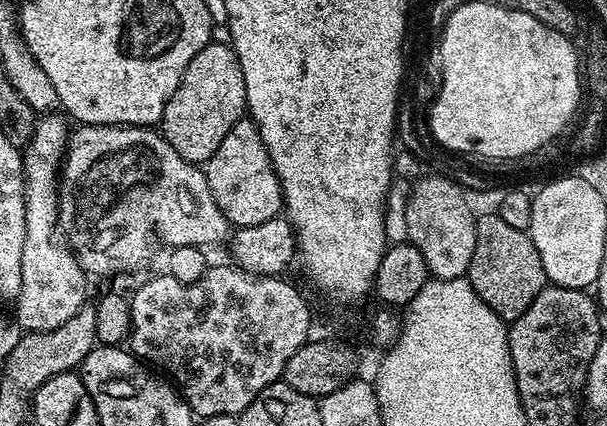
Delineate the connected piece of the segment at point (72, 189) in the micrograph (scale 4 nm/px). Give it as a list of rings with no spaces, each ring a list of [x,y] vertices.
[[[82,124],[71,129],[58,181],[59,231],[89,277],[120,276],[140,268],[159,248],[220,244],[229,239],[228,219],[210,194],[203,167],[184,160],[159,131],[129,124]]]

